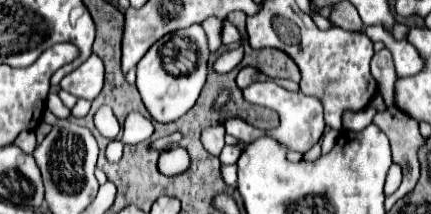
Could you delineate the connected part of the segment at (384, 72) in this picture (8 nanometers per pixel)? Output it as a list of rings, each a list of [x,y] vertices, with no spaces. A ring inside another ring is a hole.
[[[386,47],[372,57],[372,75],[378,81],[380,95],[384,97],[384,103],[394,107],[394,83],[396,83],[398,77],[394,75],[392,55]]]

